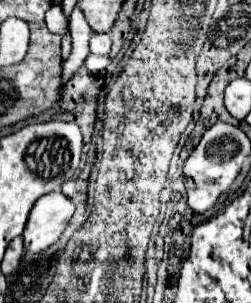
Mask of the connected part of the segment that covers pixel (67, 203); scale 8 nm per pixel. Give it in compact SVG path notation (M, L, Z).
M61 191L43 195L31 209L27 227L23 231L25 249L31 253L41 253L51 247L65 231L75 203Z

